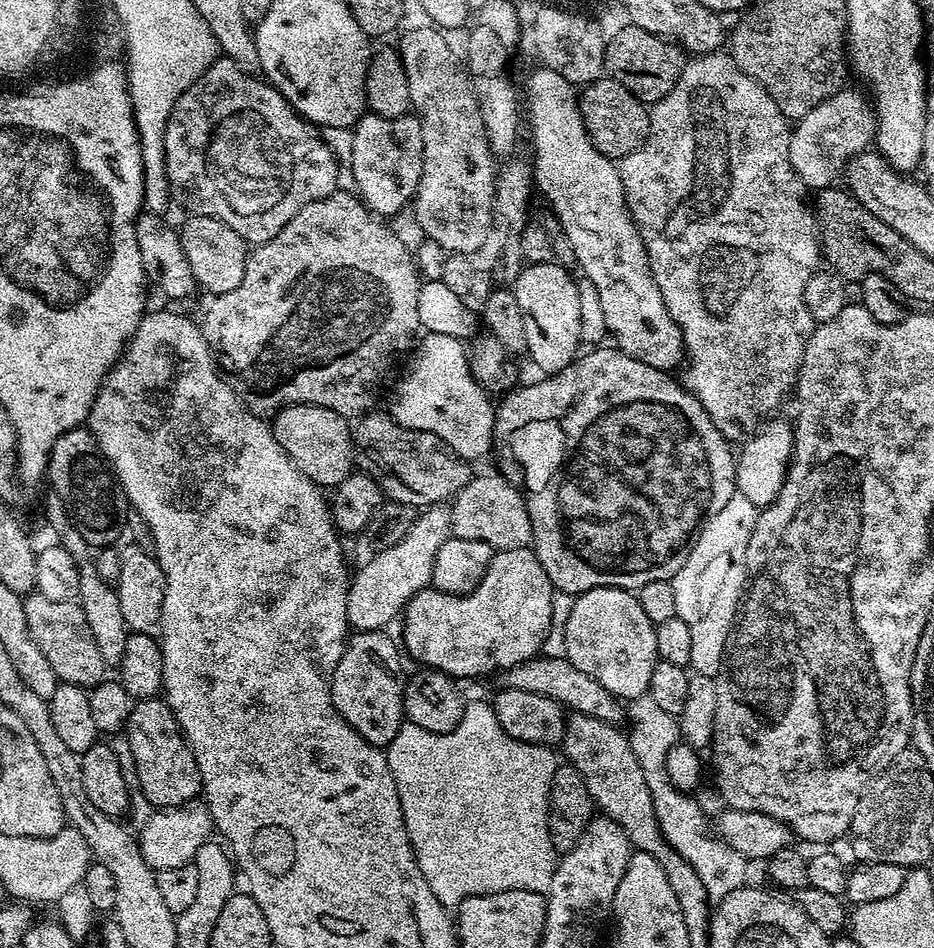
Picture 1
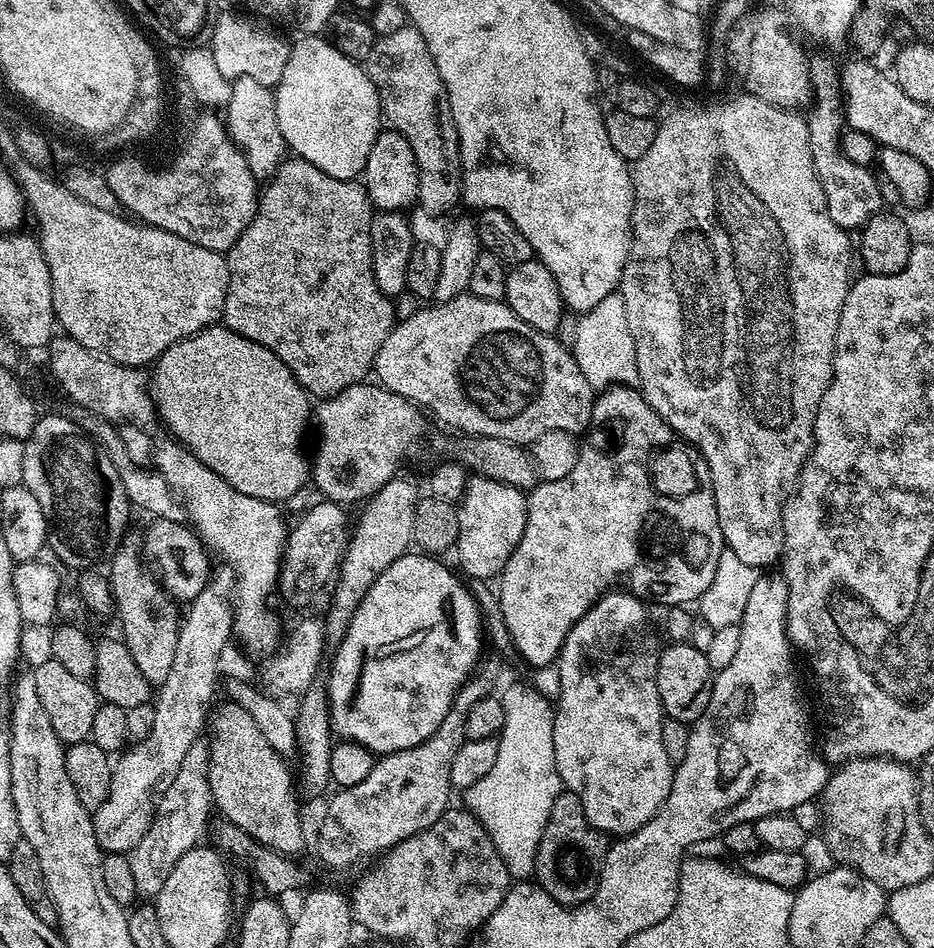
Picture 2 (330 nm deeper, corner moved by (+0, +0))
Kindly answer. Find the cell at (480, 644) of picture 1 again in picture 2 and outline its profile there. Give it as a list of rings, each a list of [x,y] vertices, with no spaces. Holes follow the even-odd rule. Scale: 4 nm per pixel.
[[[406,554],[402,558],[398,558],[393,564],[386,566],[386,570],[382,570],[382,574],[378,574],[374,586],[370,586],[370,590],[366,592],[366,598],[362,598],[362,602],[358,606],[358,610],[342,638],[342,642],[335,645],[334,652],[336,652],[336,657],[332,660],[332,669],[329,670],[328,676],[326,675],[328,712],[332,716],[333,733],[341,741],[353,740],[354,743],[361,744],[363,748],[370,750],[377,757],[389,756],[389,754],[398,750],[410,750],[439,730],[442,726],[442,718],[446,718],[446,714],[450,710],[452,699],[456,697],[460,687],[468,681],[468,677],[477,671],[478,665],[482,660],[480,647],[486,644],[480,608],[469,590],[469,585],[455,571],[452,573],[446,565],[439,564],[436,561],[439,559],[433,558],[428,554],[412,555]]]

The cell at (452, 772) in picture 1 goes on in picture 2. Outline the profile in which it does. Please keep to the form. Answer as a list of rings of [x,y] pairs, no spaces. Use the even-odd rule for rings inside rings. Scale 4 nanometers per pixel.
[[[516,682],[508,685],[499,693],[504,704],[504,725],[498,737],[498,762],[490,769],[486,778],[478,778],[474,786],[463,793],[463,803],[469,812],[480,819],[482,826],[490,834],[502,862],[506,862],[509,877],[528,878],[535,873],[538,842],[544,833],[544,827],[550,814],[550,806],[554,806],[554,798],[562,791],[560,775],[554,762],[554,711],[553,701],[540,694],[536,689]]]

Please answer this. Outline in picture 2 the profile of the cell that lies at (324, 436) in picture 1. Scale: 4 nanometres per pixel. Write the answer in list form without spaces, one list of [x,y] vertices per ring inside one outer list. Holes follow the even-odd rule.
[[[217,322],[190,338],[174,342],[174,346],[154,361],[152,370],[150,391],[158,420],[207,468],[238,490],[238,494],[285,502],[304,483],[309,483],[310,460],[304,457],[304,431],[310,428],[310,396],[278,354]]]

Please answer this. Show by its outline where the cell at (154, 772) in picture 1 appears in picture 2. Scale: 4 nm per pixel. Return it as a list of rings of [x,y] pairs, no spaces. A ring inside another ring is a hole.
[[[131,538],[125,539],[116,549],[108,566],[106,579],[112,590],[115,615],[120,615],[124,644],[146,680],[158,686],[166,682],[166,674],[170,674],[174,667],[174,650],[178,646],[182,619],[181,605],[164,589],[155,571],[146,563],[141,545],[139,548]]]

